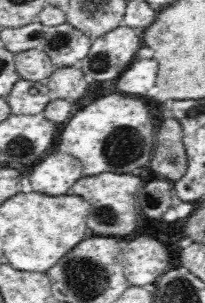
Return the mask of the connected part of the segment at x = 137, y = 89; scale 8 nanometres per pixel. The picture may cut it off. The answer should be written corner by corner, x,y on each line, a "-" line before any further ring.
140,59
135,61
118,78
118,89
130,95
144,95
150,87
154,87
156,79
156,61
154,59

